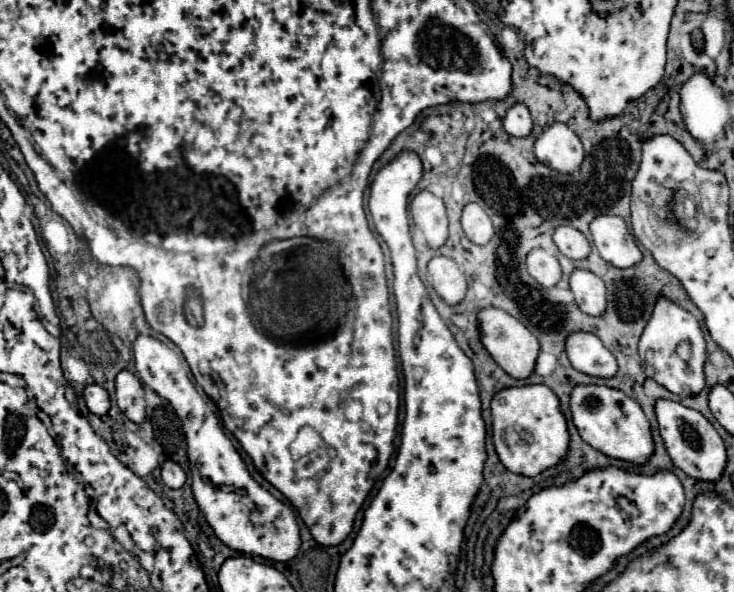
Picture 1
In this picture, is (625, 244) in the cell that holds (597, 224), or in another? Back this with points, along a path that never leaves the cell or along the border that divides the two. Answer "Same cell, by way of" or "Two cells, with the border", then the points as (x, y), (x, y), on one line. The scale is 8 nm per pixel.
Same cell, by way of (612, 234)

